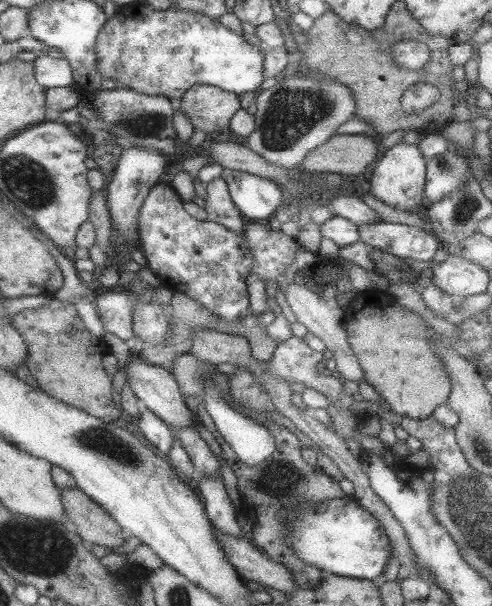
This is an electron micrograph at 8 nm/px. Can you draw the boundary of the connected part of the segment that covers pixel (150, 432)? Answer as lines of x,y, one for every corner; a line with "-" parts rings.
143,408
139,417
139,430
160,453
169,454
174,445
174,429
155,412

